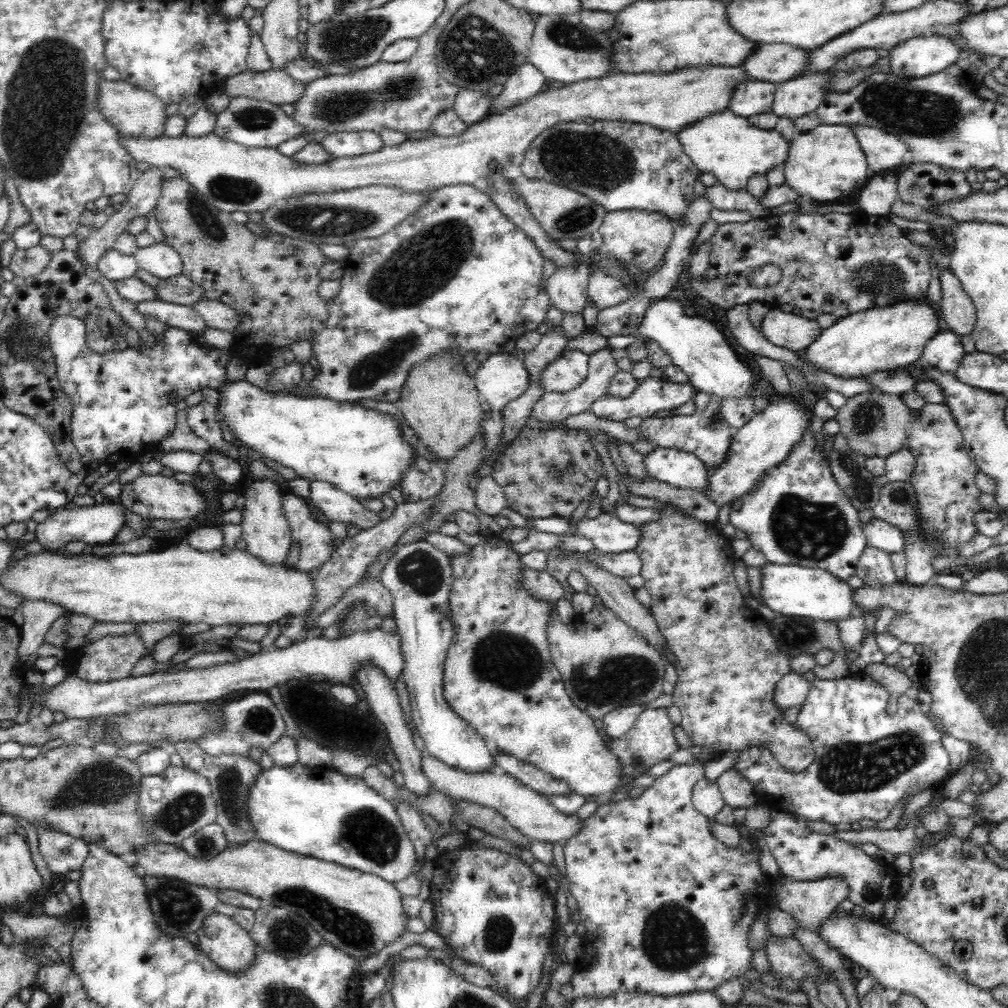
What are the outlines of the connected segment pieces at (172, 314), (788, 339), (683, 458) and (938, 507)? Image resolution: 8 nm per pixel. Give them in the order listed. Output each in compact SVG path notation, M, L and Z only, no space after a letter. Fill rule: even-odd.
M158 298L135 304L136 312L147 318L154 318L161 324L176 329L202 333L206 323L192 307L164 302Z
M770 308L760 324L760 333L774 346L800 351L812 344L821 332L815 320L807 320L793 312Z
M656 447L642 461L648 478L673 487L700 491L708 484L706 474L710 468L688 452Z
M925 403L918 410L918 416L914 417L908 424L906 434L908 437L905 446L914 455L914 469L908 483L910 483L912 492L914 492L915 520L915 528L908 528L903 536L902 551L906 563L906 585L925 586L930 583L932 577L938 574L932 565L933 559L938 557L958 557L959 548L978 534L975 525L975 514L985 510L978 501L982 492L976 487L976 475L981 470L971 457L971 453L968 452L962 433L958 425L956 425L956 421L952 419L950 409L944 403Z

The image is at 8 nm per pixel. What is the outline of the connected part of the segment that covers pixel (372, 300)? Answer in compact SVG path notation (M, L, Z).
M458 184L427 192L424 204L420 204L420 208L416 208L416 212L406 216L391 231L372 239L360 238L354 243L354 248L349 250L349 256L343 262L344 273L341 278L340 292L336 298L327 301L329 317L326 326L311 340L314 356L320 366L320 373L317 373L314 380L310 382L314 397L332 399L338 402L353 402L361 398L371 398L372 400L393 403L395 400L399 400L412 367L425 363L435 355L450 351L456 355L456 358L462 358L472 351L476 353L486 351L490 355L498 353L513 355L517 350L516 341L518 338L527 332L544 330L543 323L546 322L546 314L548 314L552 304L546 289L547 280L543 280L545 263L542 260L543 257L534 247L531 239L526 236L526 233L520 231L507 216L503 215L486 192L476 190L474 186Z

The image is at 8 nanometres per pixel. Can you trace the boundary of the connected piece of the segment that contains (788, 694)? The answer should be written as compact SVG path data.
M789 672L777 682L772 701L774 701L778 711L786 711L789 708L804 704L809 688L810 683L806 679Z

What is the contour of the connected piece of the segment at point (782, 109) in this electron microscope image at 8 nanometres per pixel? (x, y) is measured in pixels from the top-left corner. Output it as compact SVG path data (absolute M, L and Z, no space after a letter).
M826 71L777 83L771 112L778 118L792 121L815 112L826 95L826 84Z

